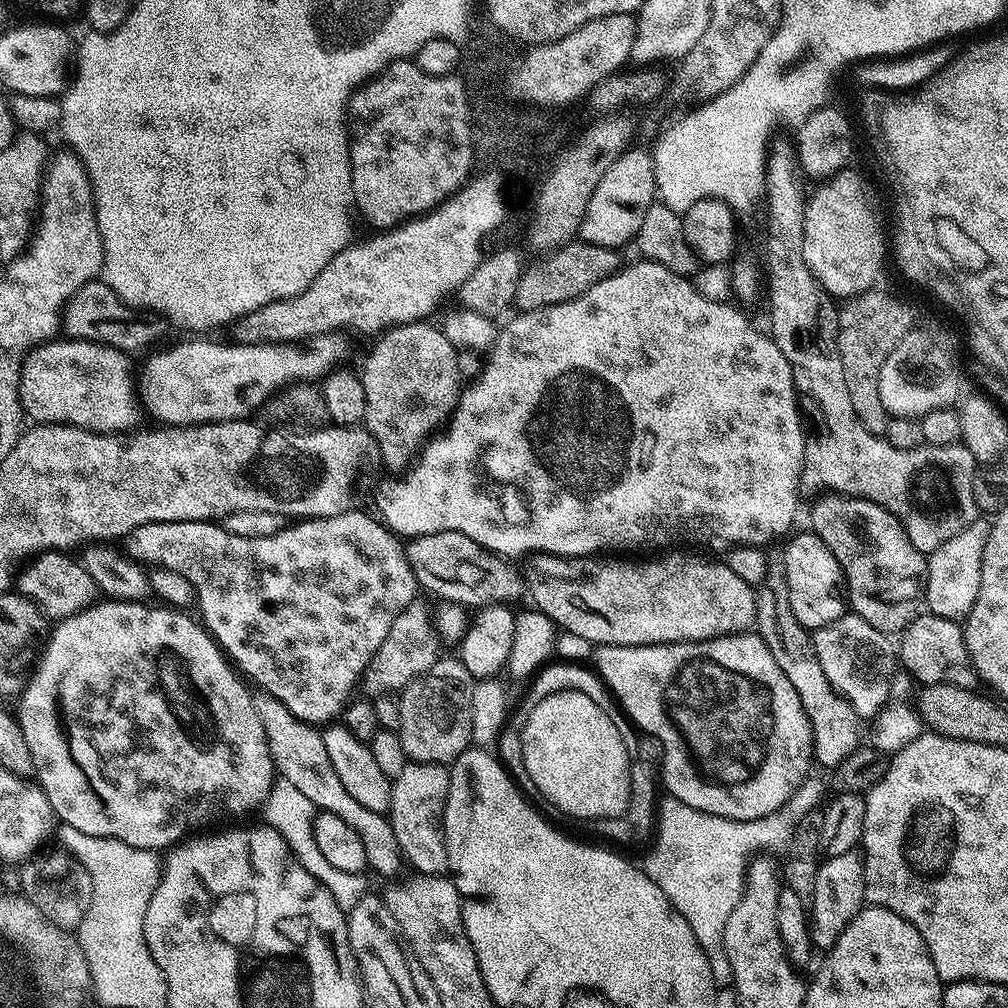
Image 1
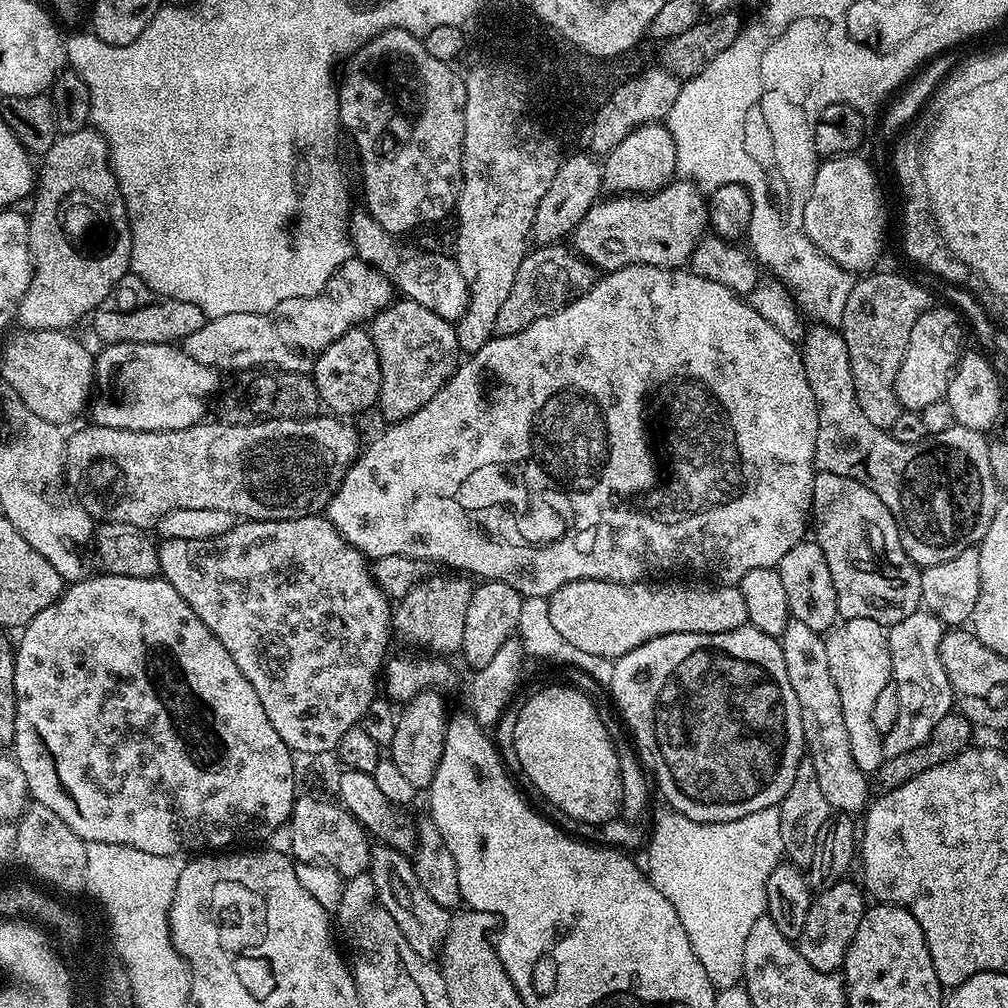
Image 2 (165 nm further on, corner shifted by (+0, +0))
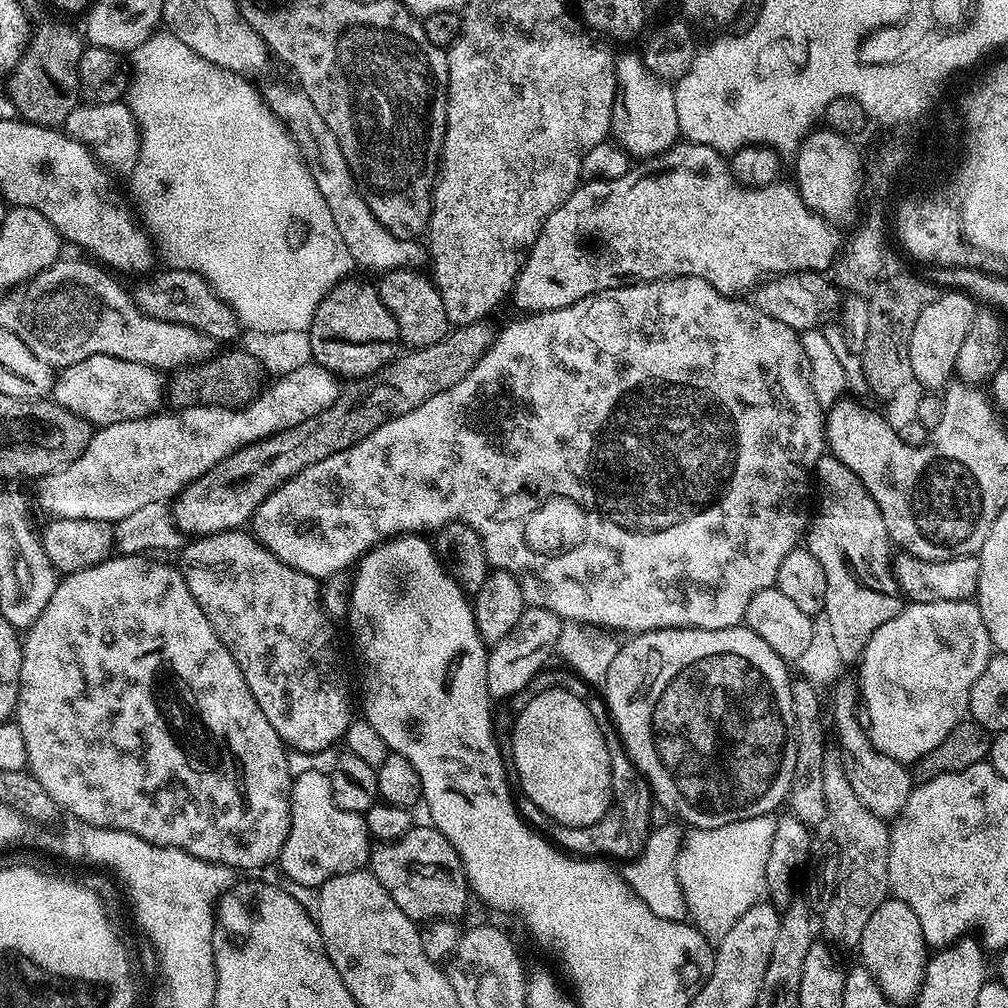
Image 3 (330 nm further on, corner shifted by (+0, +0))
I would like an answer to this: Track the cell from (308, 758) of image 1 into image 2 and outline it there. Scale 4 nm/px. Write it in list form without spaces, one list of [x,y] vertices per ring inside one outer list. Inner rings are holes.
[[[376,842],[372,844],[372,862],[370,875],[374,878],[374,886],[378,890],[378,898],[382,906],[386,906],[386,914],[398,922],[398,930],[402,930],[402,938],[414,946],[414,951],[423,960],[431,961],[432,955],[439,953],[444,947],[450,927],[449,909],[440,908],[426,890],[422,890],[422,882],[418,882],[418,874],[412,869],[412,861],[405,853],[387,848]]]

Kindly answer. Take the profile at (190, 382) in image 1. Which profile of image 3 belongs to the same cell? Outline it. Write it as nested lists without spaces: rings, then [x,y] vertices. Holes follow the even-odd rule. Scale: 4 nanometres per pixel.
[[[91,356],[69,368],[59,369],[50,393],[58,406],[81,416],[93,426],[103,426],[127,420],[142,420],[151,416],[166,396],[166,380],[157,369],[126,362],[113,356]]]

